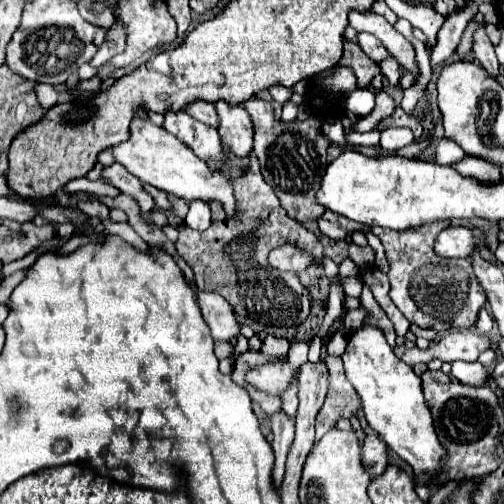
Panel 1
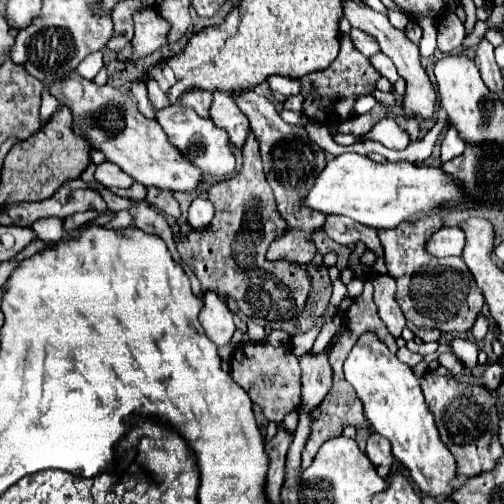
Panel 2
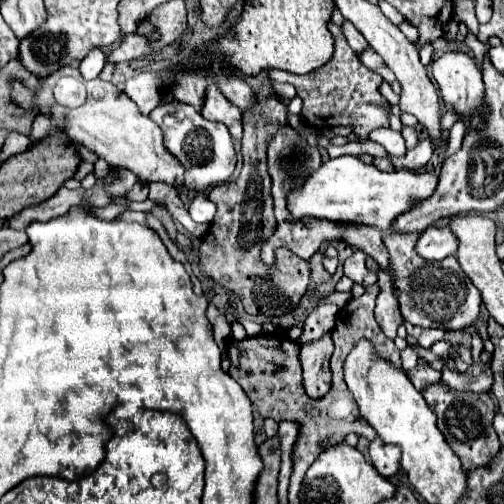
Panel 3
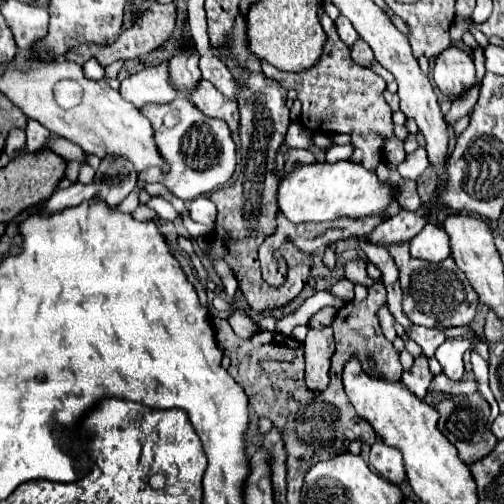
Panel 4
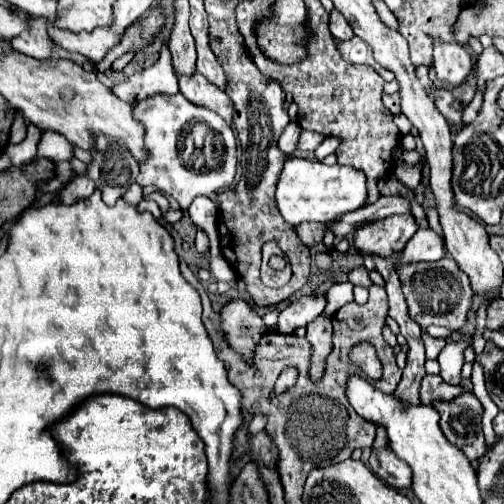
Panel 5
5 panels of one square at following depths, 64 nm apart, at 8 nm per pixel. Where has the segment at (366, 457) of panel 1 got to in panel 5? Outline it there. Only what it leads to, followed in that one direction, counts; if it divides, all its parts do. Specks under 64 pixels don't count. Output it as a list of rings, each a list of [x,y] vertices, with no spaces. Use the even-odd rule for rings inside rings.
[[[388,446],[372,450],[370,468],[378,478],[382,478],[388,486],[396,490],[412,486],[412,470]]]

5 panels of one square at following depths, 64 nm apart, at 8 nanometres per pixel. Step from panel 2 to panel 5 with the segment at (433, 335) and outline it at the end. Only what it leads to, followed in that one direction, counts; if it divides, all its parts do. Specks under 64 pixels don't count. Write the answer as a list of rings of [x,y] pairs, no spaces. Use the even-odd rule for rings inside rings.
[[[422,330],[422,342],[424,342],[424,348],[426,348],[426,358],[438,358],[440,350],[444,348],[444,344],[446,344],[448,340],[444,340],[444,338],[434,338],[434,336],[430,336],[430,334],[426,334],[426,332]]]

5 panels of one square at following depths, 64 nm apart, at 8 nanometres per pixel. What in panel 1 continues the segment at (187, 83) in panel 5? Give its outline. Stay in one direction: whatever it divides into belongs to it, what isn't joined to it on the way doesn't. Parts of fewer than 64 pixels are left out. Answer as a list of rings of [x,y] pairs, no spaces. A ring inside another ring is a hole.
[[[216,102],[220,116],[218,134],[222,144],[236,156],[246,158],[252,152],[252,118],[244,106],[230,106],[228,102]]]

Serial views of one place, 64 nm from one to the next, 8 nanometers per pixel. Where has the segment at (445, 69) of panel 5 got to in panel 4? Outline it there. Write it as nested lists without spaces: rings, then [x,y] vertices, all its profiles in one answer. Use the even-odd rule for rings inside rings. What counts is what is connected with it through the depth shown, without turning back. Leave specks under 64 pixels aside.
[[[446,48],[434,60],[434,82],[444,96],[456,100],[476,84],[476,70],[472,56],[460,48]]]

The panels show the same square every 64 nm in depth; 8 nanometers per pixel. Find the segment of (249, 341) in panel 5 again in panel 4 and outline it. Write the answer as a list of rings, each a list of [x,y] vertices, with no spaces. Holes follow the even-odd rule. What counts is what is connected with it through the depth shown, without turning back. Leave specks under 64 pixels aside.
[[[240,310],[234,312],[228,322],[230,322],[230,326],[232,326],[232,330],[234,330],[234,334],[238,338],[252,338],[256,334],[256,330],[258,330],[258,326]]]

